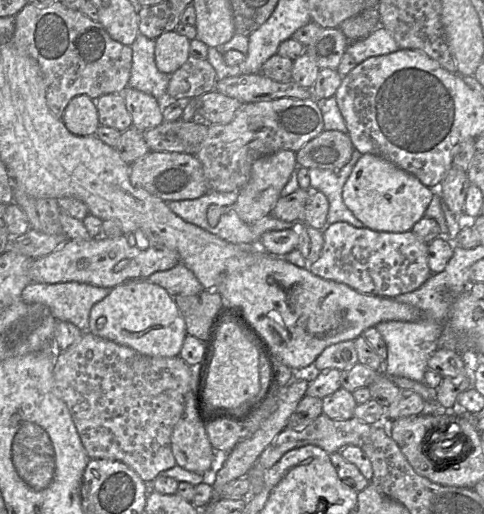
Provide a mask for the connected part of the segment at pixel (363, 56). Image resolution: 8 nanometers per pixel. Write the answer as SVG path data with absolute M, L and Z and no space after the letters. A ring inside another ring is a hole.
M379 26L367 37L349 42L345 52L359 64L370 57L390 54L398 49L400 48L392 35Z

